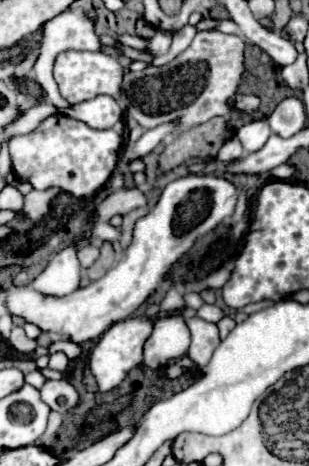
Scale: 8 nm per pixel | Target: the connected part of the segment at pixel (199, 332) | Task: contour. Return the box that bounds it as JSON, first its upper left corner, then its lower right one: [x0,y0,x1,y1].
[186,317,220,367]

